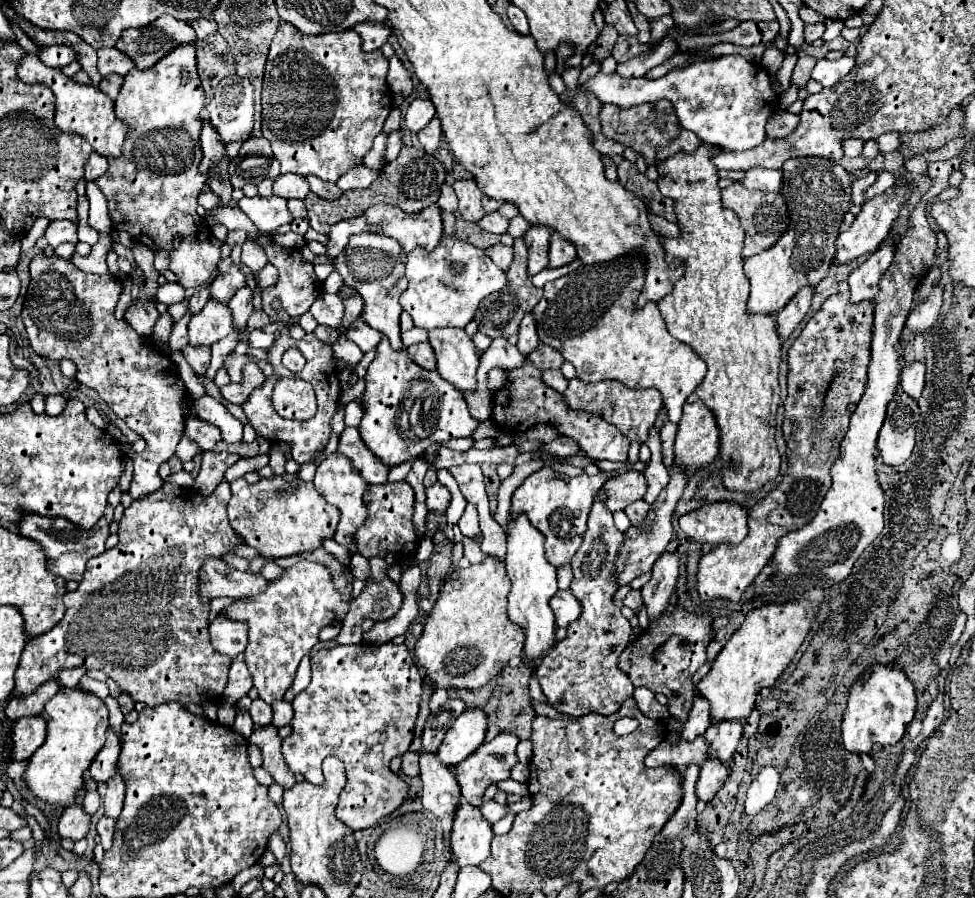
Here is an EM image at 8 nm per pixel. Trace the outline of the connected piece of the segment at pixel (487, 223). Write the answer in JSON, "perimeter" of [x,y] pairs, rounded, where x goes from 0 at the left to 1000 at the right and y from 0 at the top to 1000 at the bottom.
{"perimeter":[[[504,236],[504,238],[495,241],[489,249],[491,249],[497,258],[504,258],[504,261],[516,261],[516,258],[520,256],[522,245],[516,243],[512,236]]]}

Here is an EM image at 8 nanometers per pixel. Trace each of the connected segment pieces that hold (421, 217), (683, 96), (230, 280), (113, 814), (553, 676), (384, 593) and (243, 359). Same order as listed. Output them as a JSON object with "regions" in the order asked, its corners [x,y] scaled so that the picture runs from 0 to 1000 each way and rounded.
{"regions":[[[[385,227],[381,232],[376,232],[370,241],[358,243],[358,245],[350,245],[348,249],[339,252],[337,258],[337,269],[333,272],[335,276],[335,287],[342,292],[346,287],[346,283],[358,272],[358,265],[362,261],[376,261],[376,258],[385,258],[385,261],[393,261],[393,263],[401,263],[405,265],[411,274],[413,281],[419,283],[426,276],[436,276],[436,278],[444,278],[450,267],[454,265],[454,249],[452,249],[452,236],[448,229],[438,229],[428,238],[415,238],[413,234],[401,229],[401,227]]],[[[737,62],[692,76],[686,82],[666,89],[662,86],[640,88],[633,82],[614,80],[598,98],[606,100],[618,116],[645,120],[649,116],[688,111],[696,138],[713,147],[719,158],[735,163],[744,169],[766,167],[785,156],[785,136],[799,116],[799,107],[791,98],[791,87],[781,71],[772,71],[762,62]]],[[[237,287],[225,290],[225,296],[223,298],[229,303],[229,307],[223,310],[216,316],[216,334],[227,336],[227,339],[233,339],[241,330],[241,325],[251,318],[251,305],[247,305],[241,298],[241,294],[237,292]]],[[[118,864],[116,869],[110,871],[110,882],[106,886],[106,900],[112,911],[116,913],[122,911],[124,900],[126,900],[126,889],[128,889],[128,873],[124,864]]],[[[614,546],[608,568],[604,570],[598,606],[586,626],[586,659],[596,670],[598,682],[582,699],[582,710],[571,715],[549,748],[563,784],[572,793],[590,800],[604,794],[631,795],[651,768],[643,751],[633,744],[635,728],[645,715],[647,695],[637,684],[635,675],[629,673],[629,661],[635,655],[631,653],[631,621],[635,619],[639,606],[639,592],[631,588],[629,572],[623,568],[621,557],[623,552]]],[[[378,621],[378,633],[381,633],[381,646],[372,655],[372,659],[366,666],[360,668],[360,677],[358,677],[354,690],[352,690],[350,704],[344,710],[346,717],[368,717],[370,715],[370,693],[374,688],[381,688],[385,693],[387,690],[397,690],[411,677],[413,664],[409,659],[409,653],[397,644],[397,626],[393,621]]],[[[235,394],[233,396],[233,401],[231,401],[229,408],[233,410],[233,414],[237,419],[237,425],[247,425],[247,421],[249,421],[249,408],[255,401],[257,401],[255,396],[243,396],[243,394]]]]}

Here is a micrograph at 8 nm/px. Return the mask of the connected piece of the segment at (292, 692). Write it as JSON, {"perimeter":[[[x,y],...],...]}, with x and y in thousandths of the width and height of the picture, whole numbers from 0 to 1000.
{"perimeter":[[[315,727],[309,735],[301,763],[294,771],[292,772],[291,780],[295,782],[299,782],[302,777],[308,773],[319,758],[319,737],[318,737],[318,728]]]}

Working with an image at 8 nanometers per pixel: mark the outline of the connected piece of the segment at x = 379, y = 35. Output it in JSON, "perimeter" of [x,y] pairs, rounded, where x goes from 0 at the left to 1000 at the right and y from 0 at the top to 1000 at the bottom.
{"perimeter":[[[370,24],[362,33],[370,40],[370,53],[374,58],[391,53],[397,47],[399,38],[401,38],[399,29],[391,27],[391,24]]]}

